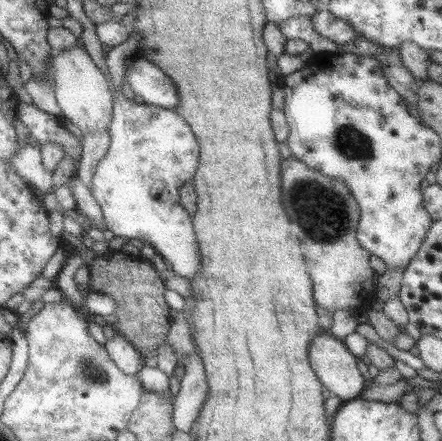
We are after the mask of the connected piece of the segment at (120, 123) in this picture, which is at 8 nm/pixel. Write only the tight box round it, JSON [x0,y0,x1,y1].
[90,91,201,279]

